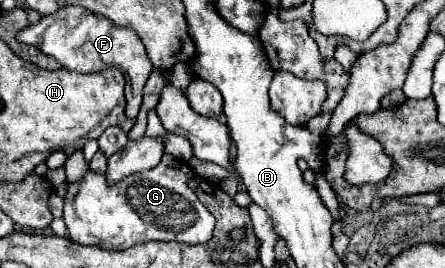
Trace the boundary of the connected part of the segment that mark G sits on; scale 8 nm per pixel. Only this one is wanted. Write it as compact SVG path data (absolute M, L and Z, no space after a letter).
M163 154L161 162L141 174L127 176L121 180L121 184L107 186L105 178L101 174L85 174L79 184L69 184L69 192L65 198L63 218L67 224L69 238L77 244L89 244L99 246L103 250L127 250L135 244L143 244L149 240L161 240L161 242L185 242L185 244L205 244L211 240L215 220L211 212L199 202L195 190L189 188L189 180L195 178L195 172L189 164Z

